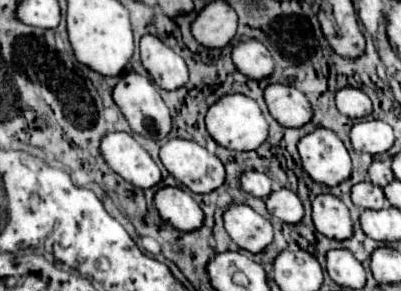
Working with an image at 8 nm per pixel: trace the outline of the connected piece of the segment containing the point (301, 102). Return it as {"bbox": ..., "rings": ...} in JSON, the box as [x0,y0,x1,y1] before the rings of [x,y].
{"bbox":[265,85,313,127],"rings":[[[269,85],[265,89],[265,101],[271,117],[281,123],[281,127],[303,127],[313,117],[311,103],[295,87]]]}

